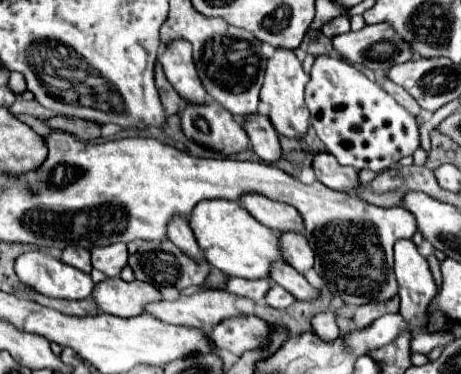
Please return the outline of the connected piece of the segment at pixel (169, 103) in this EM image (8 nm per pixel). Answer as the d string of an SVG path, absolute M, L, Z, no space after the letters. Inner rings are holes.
M155 65L155 85L157 85L157 91L159 91L159 97L161 97L165 113L175 115L179 111L181 97L175 93L175 89L169 85L165 75L161 73L161 65Z

